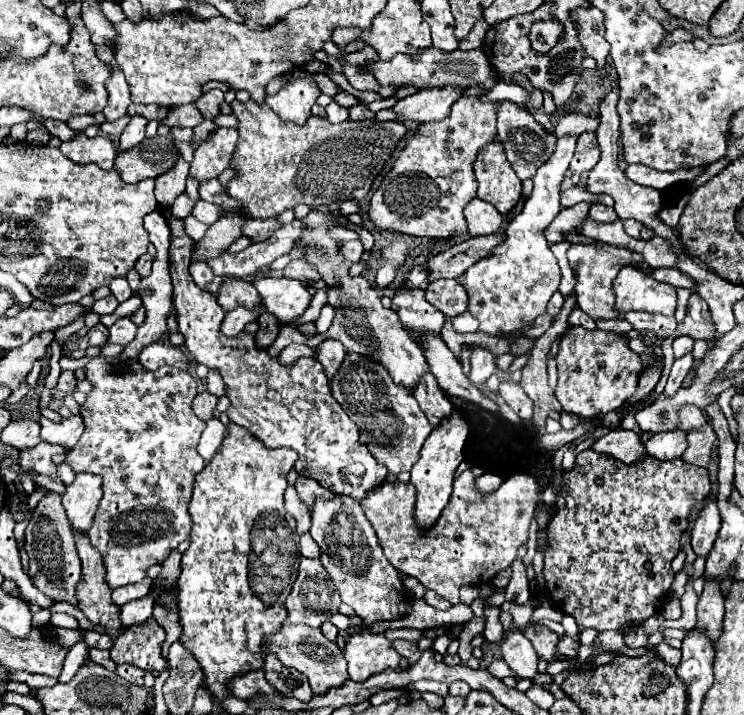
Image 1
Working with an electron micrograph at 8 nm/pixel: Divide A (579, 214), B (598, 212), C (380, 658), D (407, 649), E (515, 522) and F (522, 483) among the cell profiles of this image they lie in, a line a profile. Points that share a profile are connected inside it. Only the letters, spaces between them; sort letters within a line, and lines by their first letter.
A
B
C
D
E F

